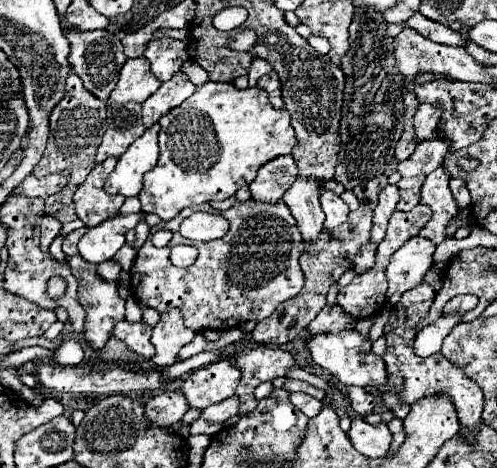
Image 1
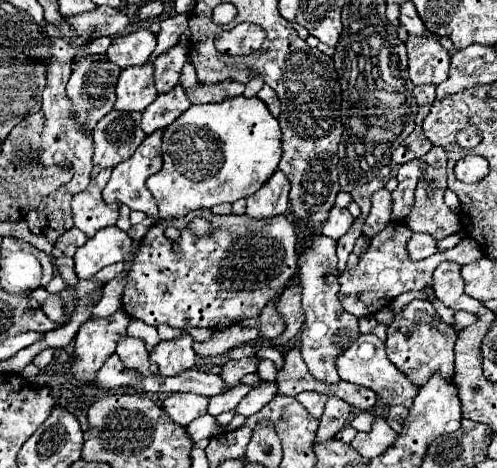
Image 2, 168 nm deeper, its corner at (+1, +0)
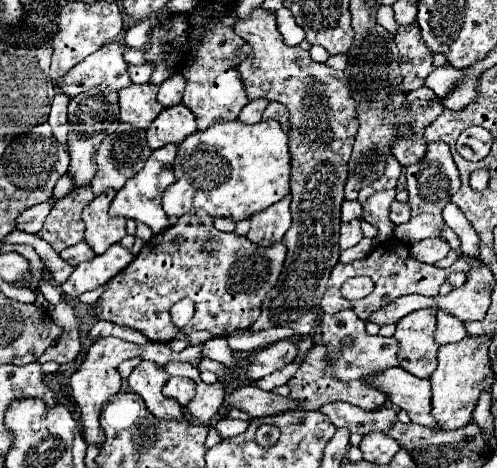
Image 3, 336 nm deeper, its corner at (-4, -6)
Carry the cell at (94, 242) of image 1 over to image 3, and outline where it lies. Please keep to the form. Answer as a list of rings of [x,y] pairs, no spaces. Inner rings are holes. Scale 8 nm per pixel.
[[[113,244],[105,254],[99,254],[93,260],[79,264],[73,276],[69,276],[69,280],[61,286],[61,290],[63,294],[77,298],[83,292],[89,292],[107,284],[107,280],[117,276],[131,260],[133,260],[133,254],[127,248],[123,248],[121,244]]]

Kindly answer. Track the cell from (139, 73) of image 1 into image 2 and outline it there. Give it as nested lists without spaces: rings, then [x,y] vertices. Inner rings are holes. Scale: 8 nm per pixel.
[[[142,64],[142,66],[130,66],[120,72],[118,84],[116,84],[116,110],[124,112],[142,112],[148,104],[154,102],[158,96],[154,78],[152,78],[154,66]]]

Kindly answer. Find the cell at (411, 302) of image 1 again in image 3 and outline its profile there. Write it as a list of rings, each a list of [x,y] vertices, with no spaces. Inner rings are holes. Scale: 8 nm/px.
[[[425,308],[403,316],[397,322],[395,338],[399,340],[399,366],[417,378],[429,378],[437,366],[435,352],[439,346],[431,340],[435,330],[437,308]]]

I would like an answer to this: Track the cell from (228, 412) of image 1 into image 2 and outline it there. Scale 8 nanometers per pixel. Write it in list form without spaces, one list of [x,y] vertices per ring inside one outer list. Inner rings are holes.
[[[262,382],[260,386],[252,388],[252,390],[240,400],[240,404],[236,406],[234,412],[236,412],[236,414],[242,414],[242,416],[252,416],[252,414],[256,414],[262,406],[266,406],[266,404],[274,398],[276,390],[278,390],[276,384]]]

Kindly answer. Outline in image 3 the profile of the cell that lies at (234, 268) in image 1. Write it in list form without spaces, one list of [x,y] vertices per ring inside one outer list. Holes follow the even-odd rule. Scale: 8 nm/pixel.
[[[201,208],[195,212],[187,212],[187,216],[181,216],[179,222],[171,228],[167,228],[161,234],[155,234],[139,252],[139,256],[123,270],[115,280],[109,280],[105,284],[105,292],[97,300],[95,306],[95,316],[99,320],[107,320],[113,324],[123,324],[127,328],[133,328],[147,336],[151,342],[161,342],[167,344],[171,342],[179,332],[191,334],[195,330],[207,330],[215,336],[231,336],[237,330],[247,330],[253,326],[253,322],[259,318],[261,312],[261,302],[267,296],[267,292],[275,286],[283,262],[285,262],[287,248],[279,242],[273,246],[257,246],[251,244],[247,238],[237,236],[237,234],[225,234],[215,230],[213,226],[213,216],[207,216]],[[175,236],[183,238],[183,242],[177,246],[173,244]],[[181,298],[191,298],[195,302],[195,316],[191,322],[183,328],[177,328],[171,322],[169,310],[175,302]]]

